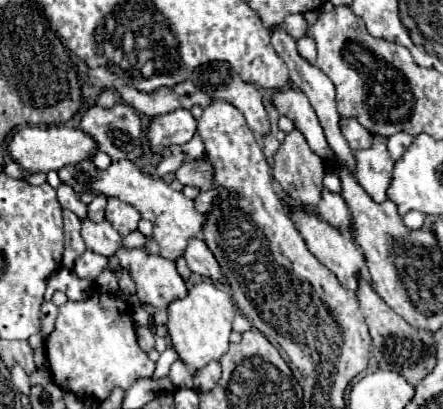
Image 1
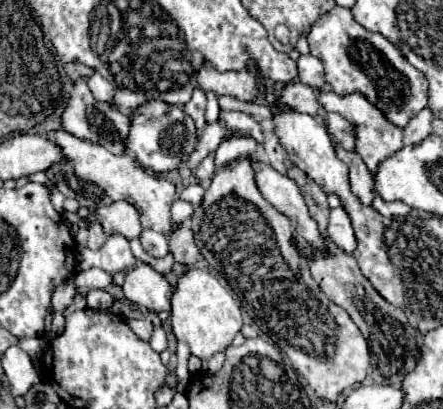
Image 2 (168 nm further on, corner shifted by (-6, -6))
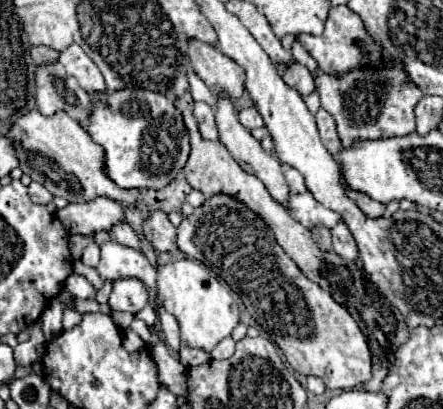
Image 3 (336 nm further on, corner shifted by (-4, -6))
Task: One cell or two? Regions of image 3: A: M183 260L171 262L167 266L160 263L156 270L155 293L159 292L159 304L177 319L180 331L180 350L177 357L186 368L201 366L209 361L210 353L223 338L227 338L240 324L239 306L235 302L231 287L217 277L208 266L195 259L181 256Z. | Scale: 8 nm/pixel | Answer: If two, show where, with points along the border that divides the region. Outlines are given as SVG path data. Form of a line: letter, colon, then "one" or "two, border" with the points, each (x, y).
A: two, border (181, 346), (197, 347), (209, 353)

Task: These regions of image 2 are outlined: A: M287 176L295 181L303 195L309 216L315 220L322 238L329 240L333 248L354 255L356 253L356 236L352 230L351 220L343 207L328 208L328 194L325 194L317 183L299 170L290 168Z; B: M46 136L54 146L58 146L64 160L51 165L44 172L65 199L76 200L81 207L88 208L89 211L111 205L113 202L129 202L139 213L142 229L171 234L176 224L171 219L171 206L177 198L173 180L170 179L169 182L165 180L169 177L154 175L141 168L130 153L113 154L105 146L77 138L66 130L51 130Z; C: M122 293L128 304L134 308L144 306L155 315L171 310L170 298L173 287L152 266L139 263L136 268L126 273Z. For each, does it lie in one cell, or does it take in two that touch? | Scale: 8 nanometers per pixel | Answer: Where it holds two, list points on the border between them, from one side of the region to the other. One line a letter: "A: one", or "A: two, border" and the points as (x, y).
A: two, border (330, 209), (326, 228), (329, 239)
B: one
C: one

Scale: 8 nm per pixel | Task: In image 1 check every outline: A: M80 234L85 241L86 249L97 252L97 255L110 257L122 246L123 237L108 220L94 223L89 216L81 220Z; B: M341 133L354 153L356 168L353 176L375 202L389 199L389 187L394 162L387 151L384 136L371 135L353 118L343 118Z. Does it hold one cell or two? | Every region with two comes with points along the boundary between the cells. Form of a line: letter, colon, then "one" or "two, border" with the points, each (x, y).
A: one
B: two, border (373, 135), (373, 142), (368, 147), (356, 149), (353, 152)

